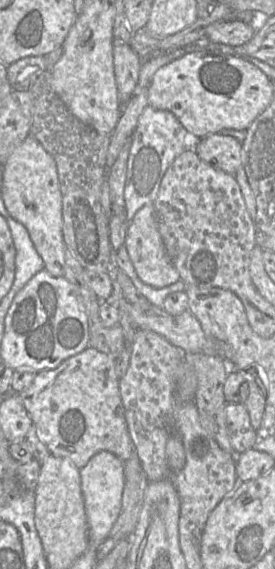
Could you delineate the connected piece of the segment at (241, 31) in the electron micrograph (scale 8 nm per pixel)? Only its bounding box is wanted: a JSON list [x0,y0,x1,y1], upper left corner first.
[205,20,256,47]

